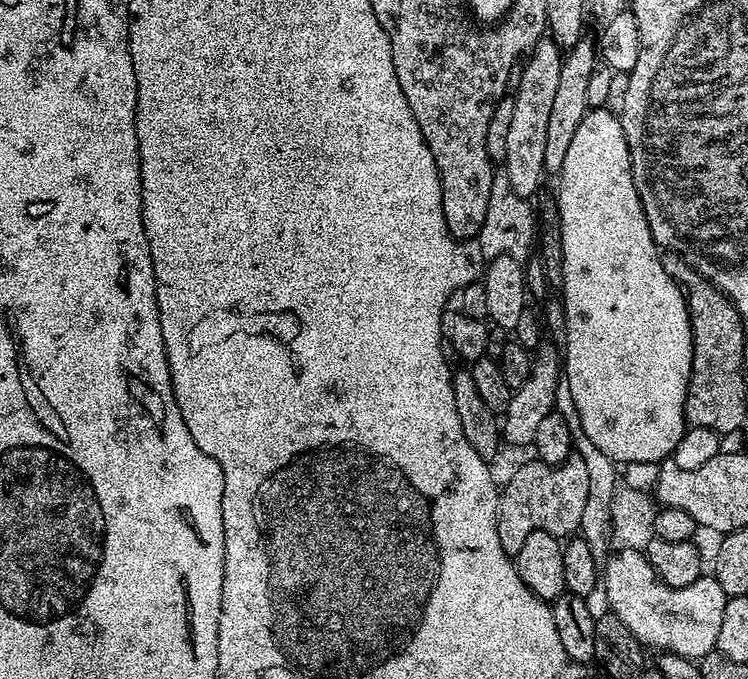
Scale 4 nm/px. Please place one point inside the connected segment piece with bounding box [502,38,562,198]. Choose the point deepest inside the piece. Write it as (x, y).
(525, 152)

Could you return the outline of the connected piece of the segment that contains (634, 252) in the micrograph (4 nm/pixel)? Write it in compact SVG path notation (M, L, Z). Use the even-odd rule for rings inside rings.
M607 107L591 109L586 118L582 118L574 138L570 142L570 151L566 153L566 162L562 162L562 170L558 173L560 180L560 225L562 226L562 258L564 259L564 348L562 344L562 376L568 380L570 395L578 408L578 418L582 422L585 437L608 455L617 465L623 466L634 462L654 462L660 464L673 455L679 440L686 429L684 403L688 396L688 383L692 368L692 331L688 307L680 287L666 274L661 249L656 247L650 234L650 226L646 222L646 214L642 210L642 202L638 198L638 190L632 177L630 162L630 146L626 142L626 134L622 130L619 115L608 111Z

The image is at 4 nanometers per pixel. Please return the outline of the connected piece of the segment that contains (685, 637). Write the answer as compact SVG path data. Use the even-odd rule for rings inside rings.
M621 549L618 553L609 557L603 567L602 590L606 592L609 609L630 627L641 645L695 660L715 651L727 600L716 578L704 574L684 588L666 586L643 551Z

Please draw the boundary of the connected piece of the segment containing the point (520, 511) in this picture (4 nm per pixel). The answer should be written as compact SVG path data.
M577 454L560 464L543 464L535 458L529 460L529 464L522 465L509 478L508 485L505 488L503 485L498 492L498 540L508 554L522 550L522 542L526 542L527 536L534 534L534 530L546 530L561 538L571 537L580 527L586 498L589 497L589 475L585 463Z

